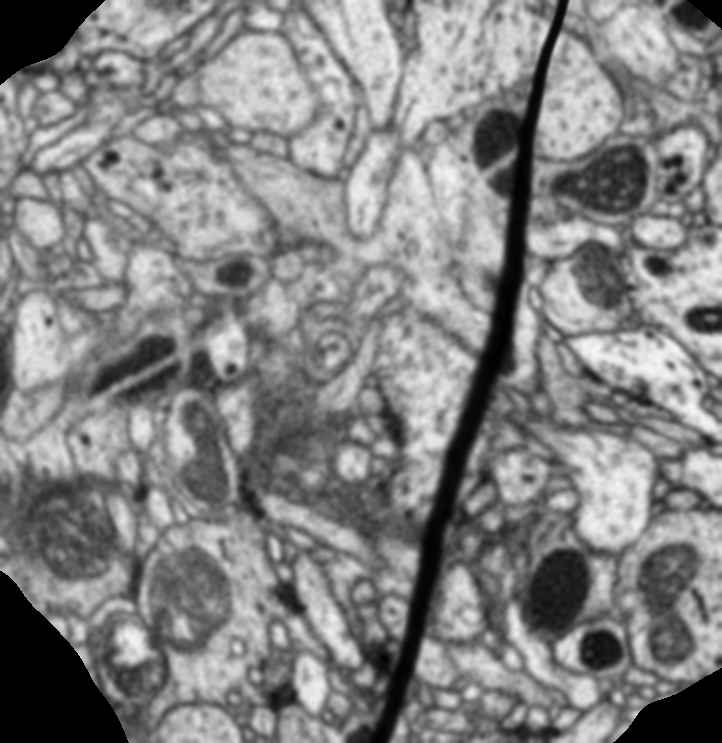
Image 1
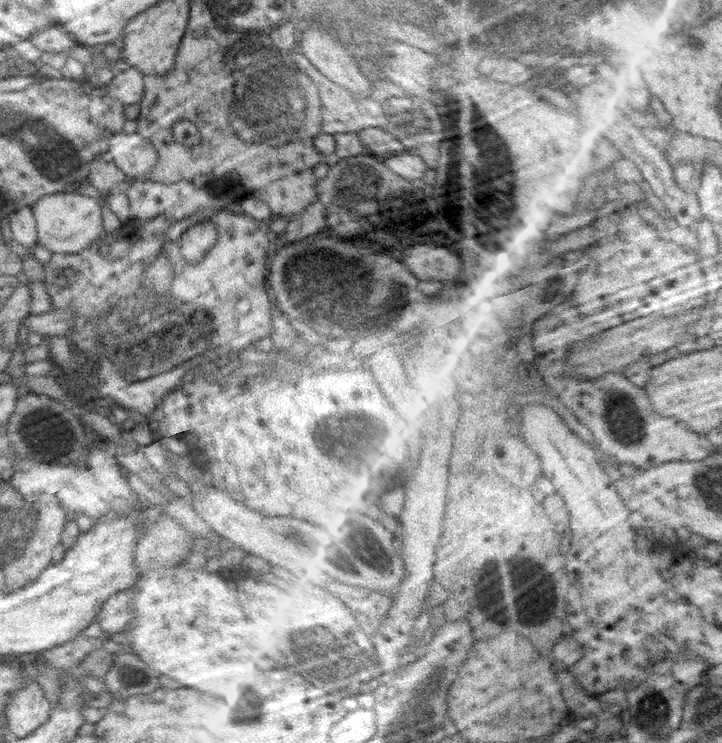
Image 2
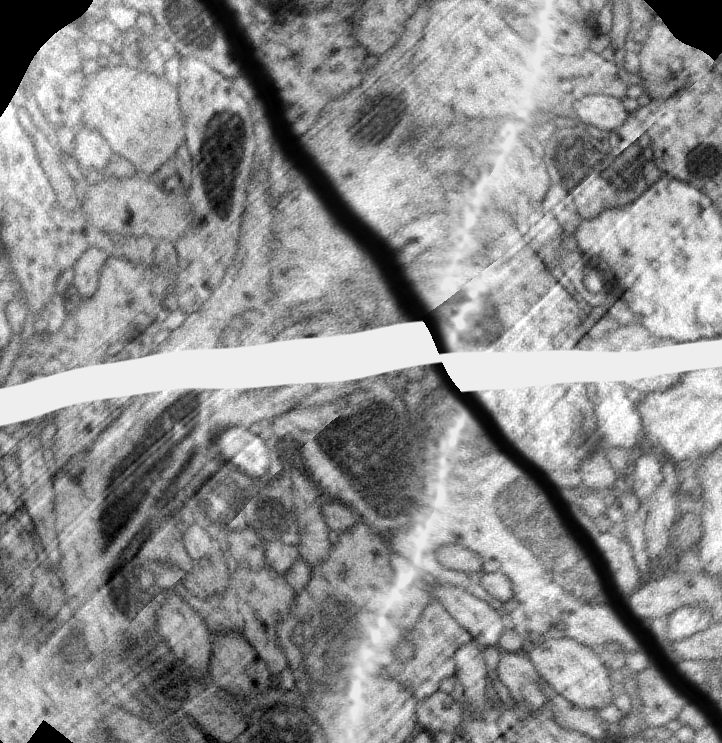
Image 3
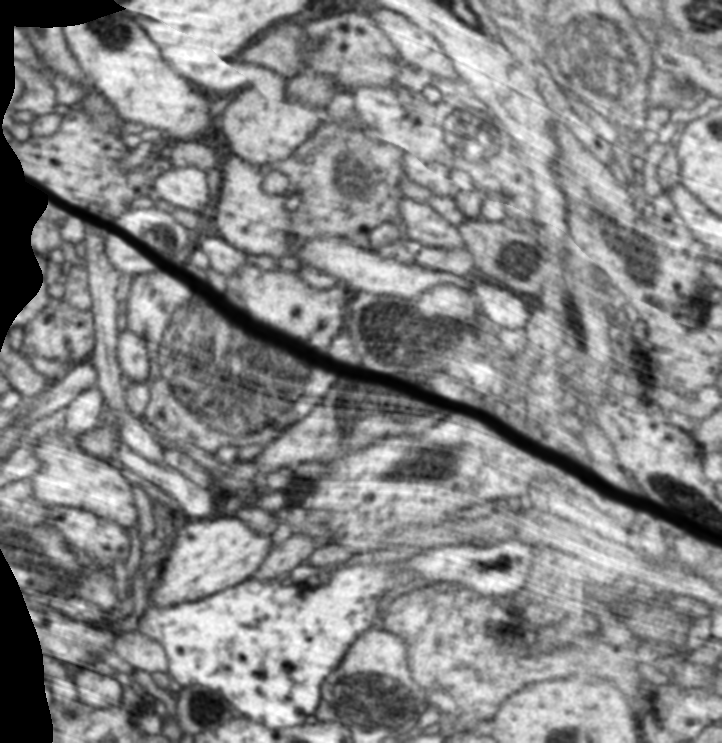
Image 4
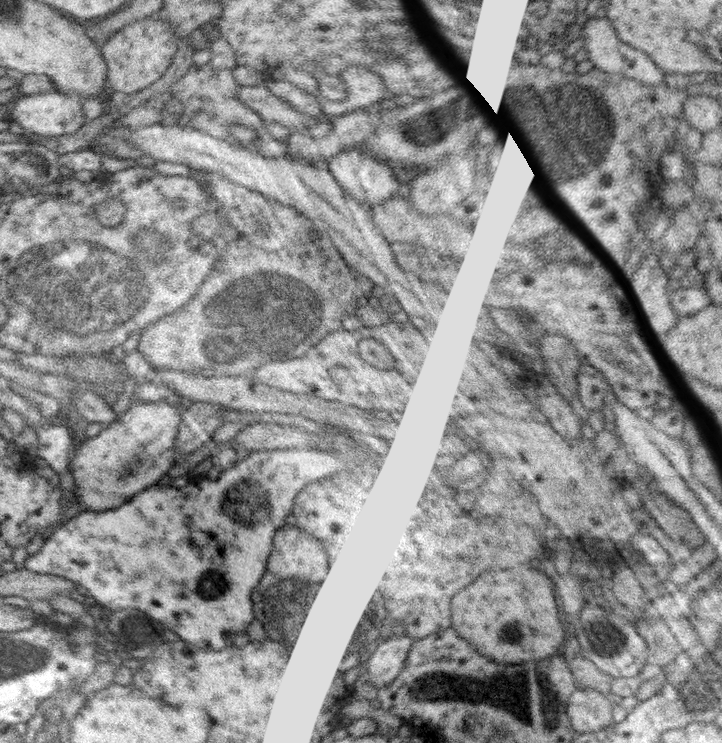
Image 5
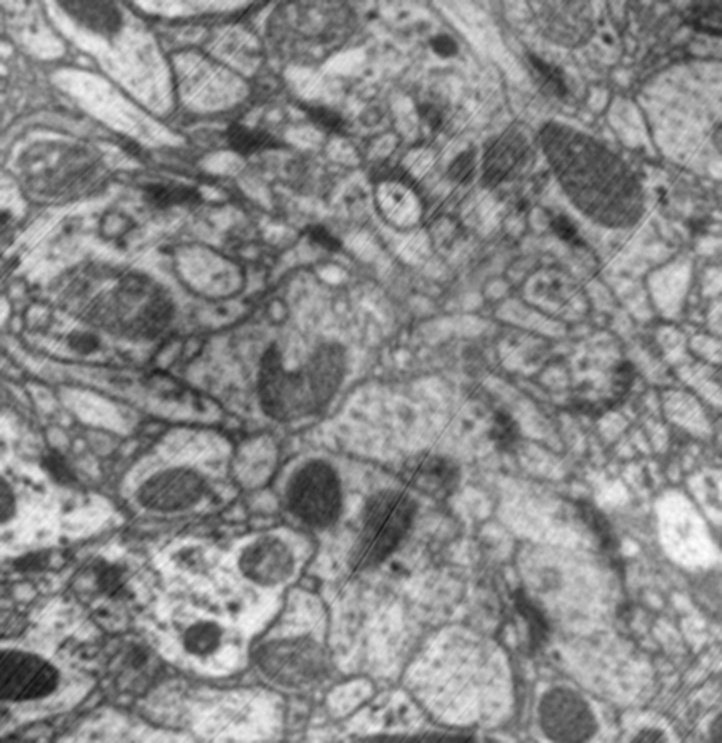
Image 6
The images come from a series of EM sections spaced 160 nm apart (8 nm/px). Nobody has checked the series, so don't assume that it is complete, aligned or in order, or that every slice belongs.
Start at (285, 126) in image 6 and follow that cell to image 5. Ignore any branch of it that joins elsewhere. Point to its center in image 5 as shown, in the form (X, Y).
(258, 97)

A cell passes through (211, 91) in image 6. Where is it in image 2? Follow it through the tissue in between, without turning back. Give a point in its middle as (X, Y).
(153, 40)

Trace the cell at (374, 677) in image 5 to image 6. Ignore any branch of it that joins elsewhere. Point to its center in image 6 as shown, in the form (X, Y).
(344, 698)

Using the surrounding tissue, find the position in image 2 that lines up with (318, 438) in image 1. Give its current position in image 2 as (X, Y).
(323, 307)

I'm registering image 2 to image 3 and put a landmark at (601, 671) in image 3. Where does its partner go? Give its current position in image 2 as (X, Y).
(42, 244)

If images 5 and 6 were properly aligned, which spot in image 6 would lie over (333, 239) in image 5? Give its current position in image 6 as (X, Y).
(378, 282)

